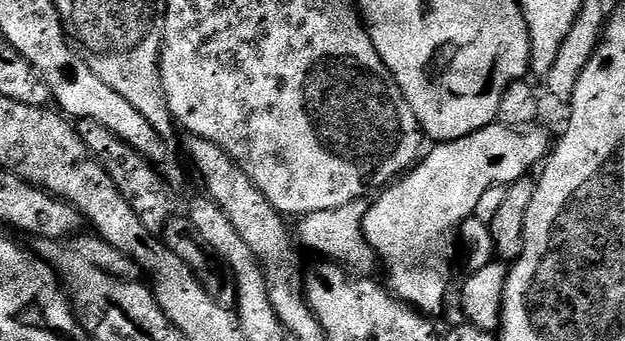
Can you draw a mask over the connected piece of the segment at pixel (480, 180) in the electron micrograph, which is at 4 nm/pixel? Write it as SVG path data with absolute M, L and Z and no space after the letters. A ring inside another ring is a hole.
M493 122L459 140L435 143L430 153L427 151L401 179L383 191L387 192L375 204L367 207L366 217L362 220L362 235L381 267L382 264L386 267L385 283L401 303L423 314L435 314L445 306L446 291L450 288L450 255L454 252L455 233L467 219L473 217L476 202L480 202L484 190L493 184L509 186L522 177L529 177L533 168L549 157L552 140L550 144L549 134L538 127L527 126L519 130Z

